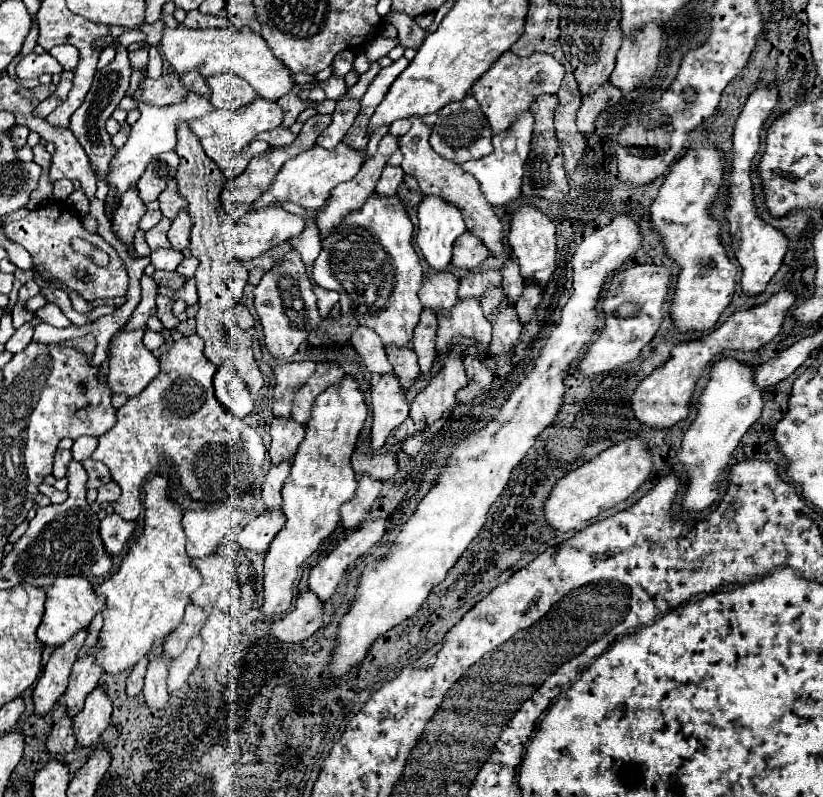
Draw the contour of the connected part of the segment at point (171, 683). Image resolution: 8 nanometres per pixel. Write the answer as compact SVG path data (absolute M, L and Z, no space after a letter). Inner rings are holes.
M193 636L193 638L189 640L187 648L183 650L183 654L171 660L171 664L169 664L169 676L167 676L169 692L179 690L179 688L185 684L187 676L189 676L191 670L197 666L197 660L199 660L199 654L201 654L201 646L203 646L201 636Z

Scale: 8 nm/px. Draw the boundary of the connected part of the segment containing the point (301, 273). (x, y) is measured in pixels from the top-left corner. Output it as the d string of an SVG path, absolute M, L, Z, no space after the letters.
M291 250L281 260L275 262L271 270L267 270L261 278L261 282L253 290L255 294L255 310L259 314L263 332L265 332L265 344L269 352L275 358L289 358L297 352L303 340L307 340L309 332L317 328L321 316L317 310L317 298L313 294L313 284L307 278L305 264L299 256L299 252Z

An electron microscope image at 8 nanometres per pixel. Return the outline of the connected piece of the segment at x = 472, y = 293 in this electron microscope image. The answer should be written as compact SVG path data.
M471 270L461 278L459 296L461 298L481 298L483 290L501 286L499 270Z

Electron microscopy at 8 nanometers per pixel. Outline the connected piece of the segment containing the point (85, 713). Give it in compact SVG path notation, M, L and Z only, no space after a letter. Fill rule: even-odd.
M99 686L87 696L83 710L73 718L77 742L81 746L95 746L103 730L109 726L109 718L111 718L111 700L105 688Z

